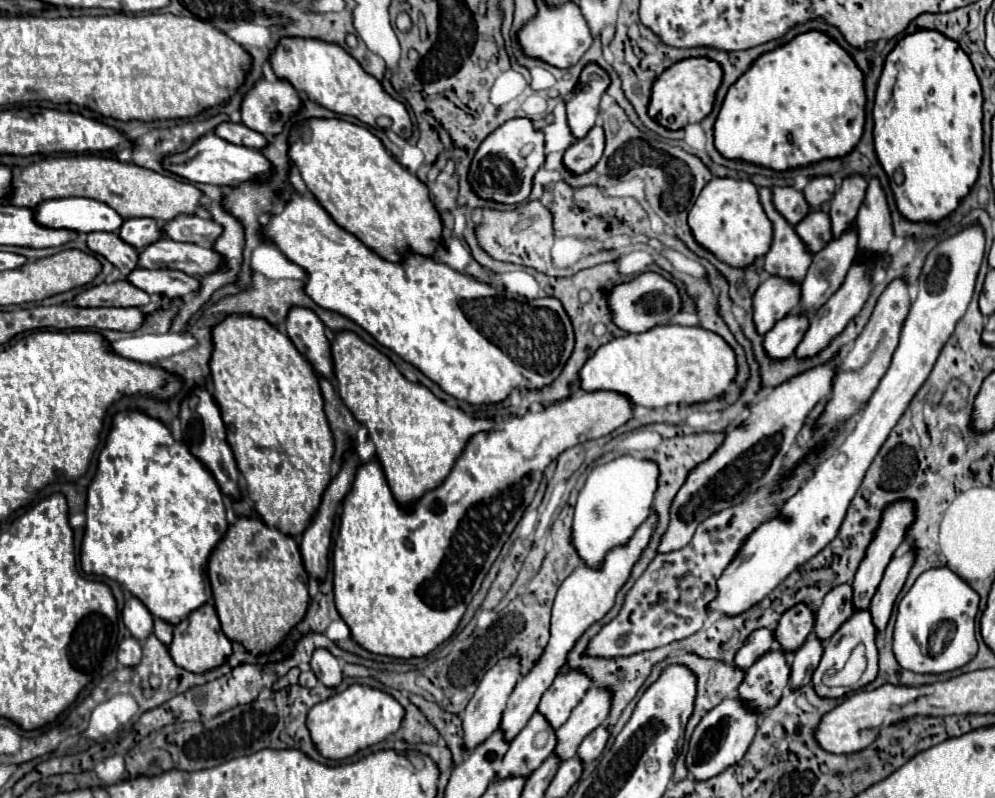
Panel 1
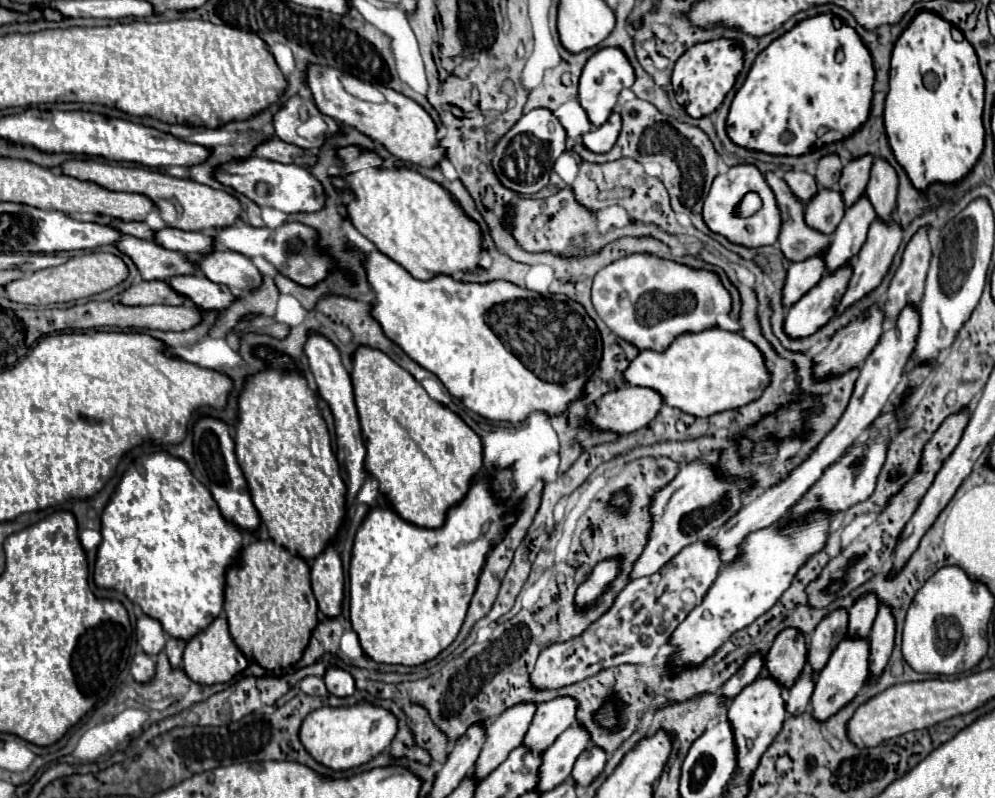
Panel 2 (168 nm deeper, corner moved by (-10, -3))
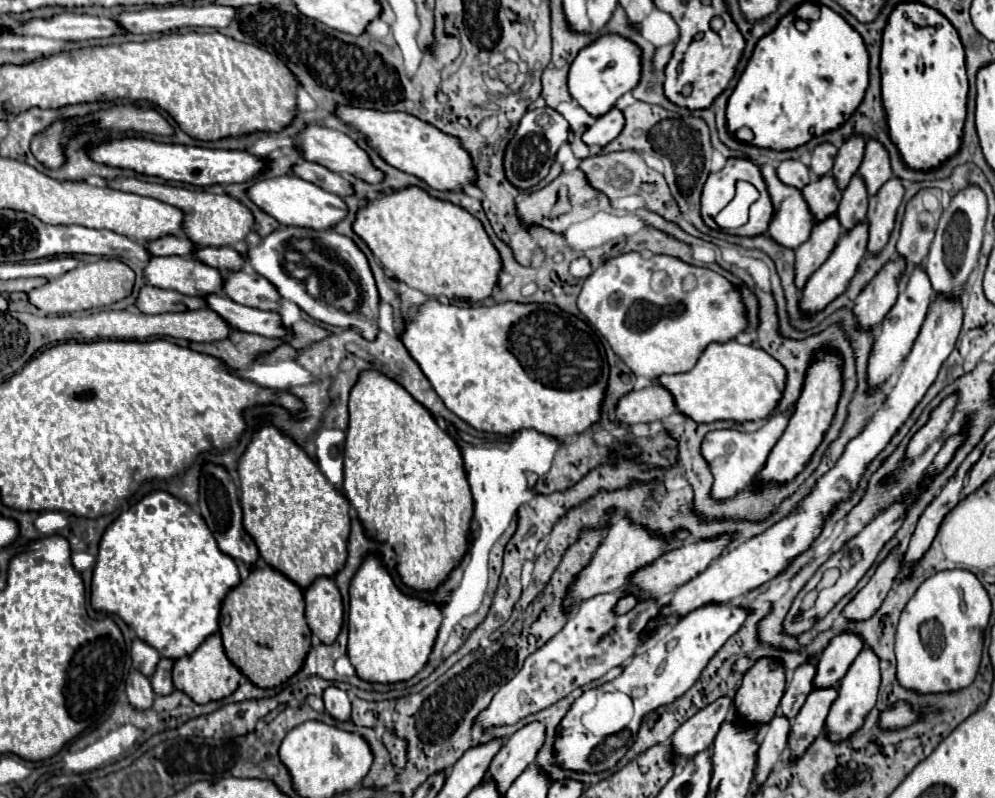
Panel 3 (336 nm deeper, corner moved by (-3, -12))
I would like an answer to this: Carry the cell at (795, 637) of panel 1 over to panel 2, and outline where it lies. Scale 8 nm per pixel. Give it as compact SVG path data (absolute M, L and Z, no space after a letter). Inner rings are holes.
M785 628L775 638L773 646L765 656L765 668L769 676L783 688L791 688L799 678L807 662L805 638L795 628Z

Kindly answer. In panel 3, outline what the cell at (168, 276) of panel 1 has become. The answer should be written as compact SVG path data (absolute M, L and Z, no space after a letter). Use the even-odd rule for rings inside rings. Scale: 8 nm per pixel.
M218 293L206 295L206 305L234 329L258 333L270 339L280 339L284 335L290 335L290 329L282 327L280 315L274 311L252 309L252 307L234 303L232 299Z

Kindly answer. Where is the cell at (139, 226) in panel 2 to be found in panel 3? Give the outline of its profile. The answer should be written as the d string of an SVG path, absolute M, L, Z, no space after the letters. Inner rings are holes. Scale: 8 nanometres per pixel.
M166 235L160 239L154 239L146 245L150 255L188 255L192 253L194 245L188 237L184 235Z

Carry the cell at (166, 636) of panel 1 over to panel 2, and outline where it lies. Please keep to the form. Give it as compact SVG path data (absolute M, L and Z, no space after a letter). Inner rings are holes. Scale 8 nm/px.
M169 638L169 640L167 640L165 654L167 654L167 658L169 658L171 668L179 668L179 666L181 666L183 650L185 650L185 642L183 642L183 640L177 640L177 638Z

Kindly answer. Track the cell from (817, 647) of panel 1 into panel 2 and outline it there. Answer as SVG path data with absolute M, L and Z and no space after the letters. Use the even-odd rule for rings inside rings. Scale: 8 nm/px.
M805 670L797 682L789 688L789 698L787 698L787 704L785 704L785 710L787 714L791 716L799 716L803 714L807 708L809 708L809 700L811 700L811 692L813 692L813 676L809 670Z

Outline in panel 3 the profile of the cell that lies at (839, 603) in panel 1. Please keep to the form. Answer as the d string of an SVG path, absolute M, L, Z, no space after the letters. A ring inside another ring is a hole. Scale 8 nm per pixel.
M806 661L806 663L796 667L792 679L788 681L786 693L784 693L782 701L780 701L782 713L788 719L794 719L798 715L800 707L804 705L808 693L812 691L812 677L816 677L816 663Z

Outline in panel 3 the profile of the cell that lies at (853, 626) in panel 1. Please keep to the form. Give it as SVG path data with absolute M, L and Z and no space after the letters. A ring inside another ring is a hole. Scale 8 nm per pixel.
M838 687L812 689L806 703L792 721L792 731L790 731L792 757L802 755L808 749L808 745L824 731L828 711L836 701L836 697L838 697Z

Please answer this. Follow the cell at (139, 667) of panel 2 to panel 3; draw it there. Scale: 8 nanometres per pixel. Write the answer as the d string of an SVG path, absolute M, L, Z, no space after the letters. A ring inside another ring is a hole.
M130 671L126 679L126 693L128 693L128 701L136 709L148 709L154 701L154 689L150 685L150 679L144 677L140 671Z

